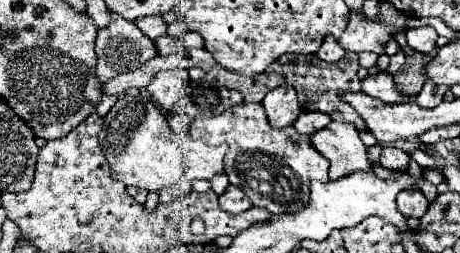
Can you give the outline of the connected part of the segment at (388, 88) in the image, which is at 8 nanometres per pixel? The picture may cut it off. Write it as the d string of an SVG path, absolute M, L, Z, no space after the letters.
M378 72L374 76L366 76L362 80L362 92L374 98L380 98L384 102L402 102L406 96L402 96L392 80L392 74Z

